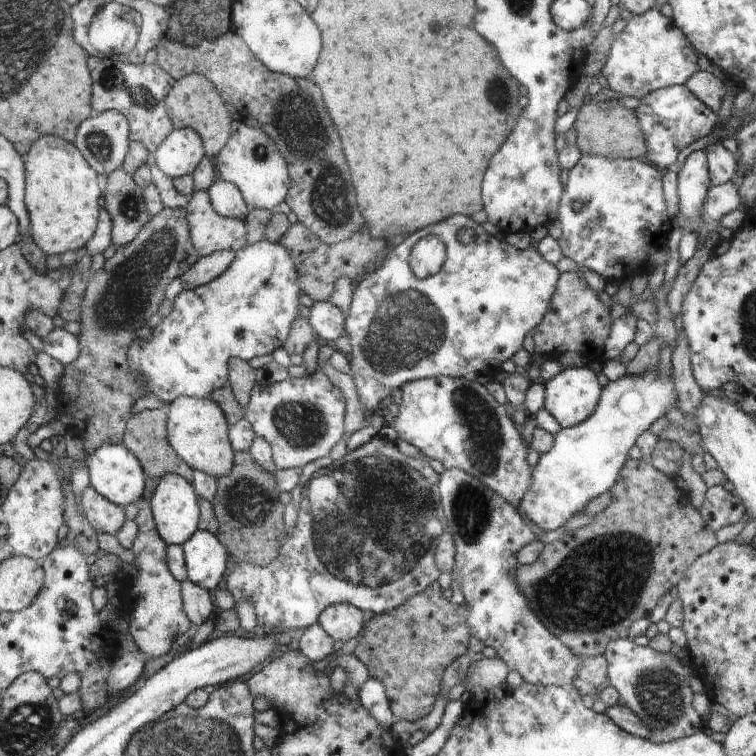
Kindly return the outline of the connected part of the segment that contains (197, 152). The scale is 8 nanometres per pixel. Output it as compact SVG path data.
M192 128L173 129L152 154L156 164L170 178L192 175L205 155L201 135Z

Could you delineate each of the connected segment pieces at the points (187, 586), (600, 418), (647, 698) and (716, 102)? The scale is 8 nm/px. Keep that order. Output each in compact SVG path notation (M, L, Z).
M181 581L181 600L186 616L196 624L196 628L204 624L214 610L213 593L192 581Z
M658 365L642 376L626 373L621 378L608 382L605 390L602 390L596 412L581 425L561 428L560 432L554 435L554 446L546 454L540 455L534 468L534 482L526 496L522 498L518 514L522 514L523 519L528 519L543 531L556 530L564 526L576 512L582 512L582 508L593 498L610 491L617 484L621 470L629 460L630 448L637 444L637 438L642 433L659 426L664 414L674 407L674 402L676 392L672 384L672 374L662 373Z
M631 638L618 639L609 642L603 657L607 662L607 684L612 685L621 695L624 704L640 718L644 724L652 730L650 742L662 744L662 742L674 742L680 738L692 736L702 730L702 718L694 707L694 692L690 688L690 682L696 675L694 668L686 666L676 655L662 653L650 648L648 645L638 645Z
M699 69L683 85L710 107L710 110L718 113L726 88L714 74Z

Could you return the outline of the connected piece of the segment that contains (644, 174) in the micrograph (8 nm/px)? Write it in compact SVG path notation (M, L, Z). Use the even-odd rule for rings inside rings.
M581 155L576 166L569 170L561 202L562 210L558 210L562 235L557 241L563 256L596 272L606 282L630 282L638 275L649 274L652 270L650 256L657 250L666 249L670 242L670 232L674 230L670 218L670 202L666 202L666 172L667 170L658 170L654 162L644 159L618 157L614 160L603 156ZM574 202L582 202L578 210L574 208Z

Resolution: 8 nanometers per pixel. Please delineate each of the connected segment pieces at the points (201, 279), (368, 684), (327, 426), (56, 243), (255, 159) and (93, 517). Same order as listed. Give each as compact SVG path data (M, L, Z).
M221 250L206 257L200 256L189 272L182 274L179 278L183 290L208 284L211 280L218 278L230 266L234 257L233 250Z
M368 678L359 688L358 698L363 708L366 708L380 726L392 728L399 719L392 714L390 702L386 696L386 688L378 678Z
M320 370L303 378L292 377L272 386L256 383L250 400L244 407L244 418L250 422L254 434L270 444L277 469L301 470L308 462L329 456L330 450L344 436L346 406L338 386Z
M46 135L46 138L38 140L26 157L26 162L27 205L31 214L31 232L36 244L39 244L48 255L76 252L94 237L97 223L100 221L96 218L100 210L100 188L96 182L96 172L89 162L86 162L76 143L56 135Z
M240 118L235 123L233 136L216 156L212 164L216 168L218 178L231 182L238 187L249 210L266 208L270 211L285 200L289 194L292 179L289 177L289 164L282 158L274 140L262 128L249 127Z
M92 486L82 492L81 511L94 530L115 536L122 524L126 522L125 507L118 506L105 499Z

